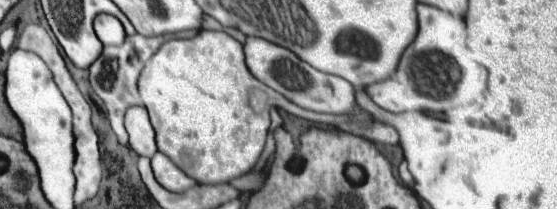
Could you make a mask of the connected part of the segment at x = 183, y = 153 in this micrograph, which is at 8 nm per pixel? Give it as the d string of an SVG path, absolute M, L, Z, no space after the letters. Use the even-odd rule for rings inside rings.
M201 30L195 38L165 42L143 68L139 78L139 94L145 108L149 110L151 124L157 132L159 150L167 154L173 162L177 162L177 166L185 170L185 174L189 174L201 184L231 182L233 178L239 178L251 172L267 142L267 134L271 126L271 116L269 116L271 108L277 108L277 106L299 108L297 104L287 102L283 94L273 92L269 86L265 86L263 82L253 78L253 74L249 74L249 68L245 66L245 52L241 42L237 42L225 32L211 32L211 30ZM173 66L209 66L209 98L193 98L193 94L189 94L189 78L181 82L181 78L173 74ZM163 136L165 138L169 136L169 140L175 136L177 142L185 140L185 144L175 144L171 148L163 142Z

